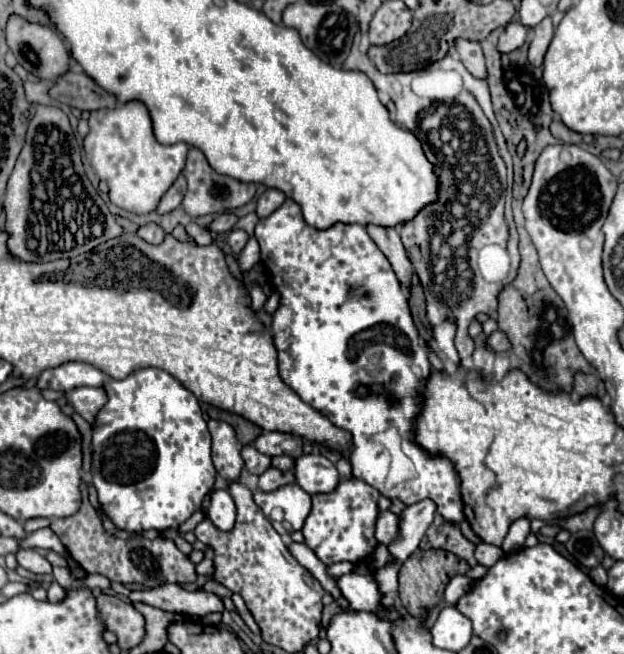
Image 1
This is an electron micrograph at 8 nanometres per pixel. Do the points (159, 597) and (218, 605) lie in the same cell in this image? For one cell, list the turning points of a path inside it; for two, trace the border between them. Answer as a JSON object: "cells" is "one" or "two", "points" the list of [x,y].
{"cells":"one","points":[[167,594]]}

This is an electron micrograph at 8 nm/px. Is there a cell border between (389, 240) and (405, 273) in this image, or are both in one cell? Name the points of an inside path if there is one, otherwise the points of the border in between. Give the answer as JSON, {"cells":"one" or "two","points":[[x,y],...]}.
{"cells":"one","points":[[397,257]]}

